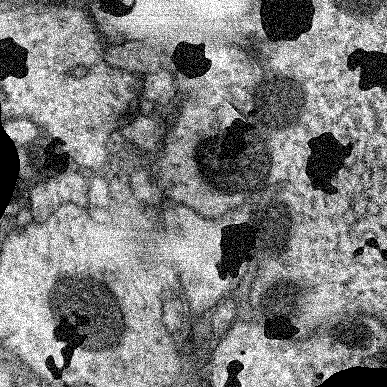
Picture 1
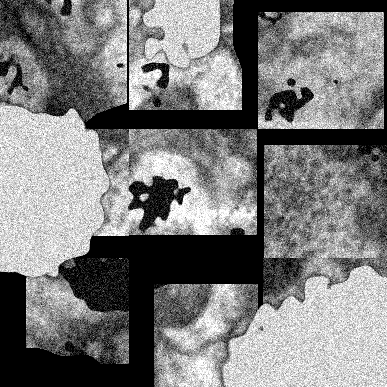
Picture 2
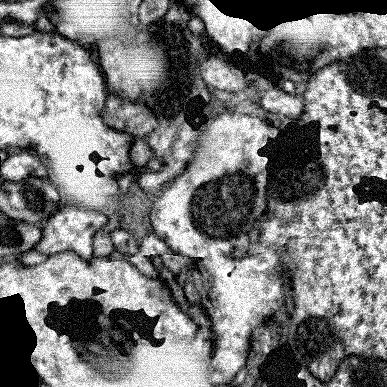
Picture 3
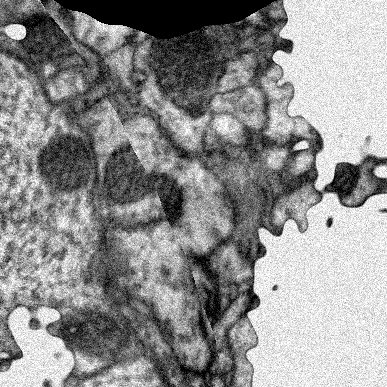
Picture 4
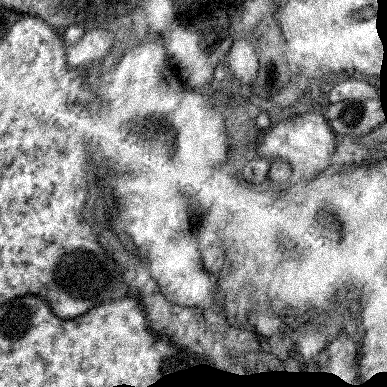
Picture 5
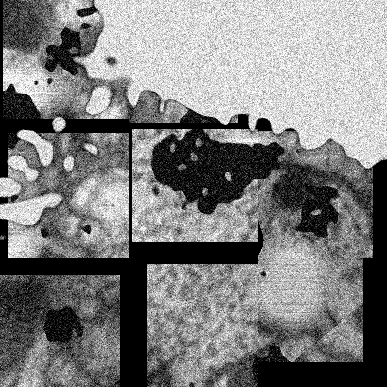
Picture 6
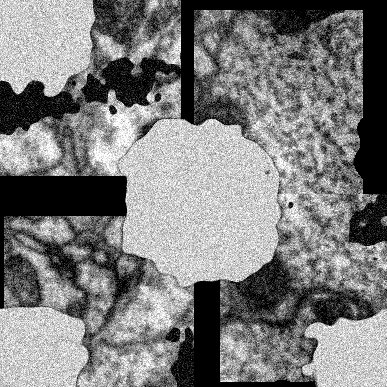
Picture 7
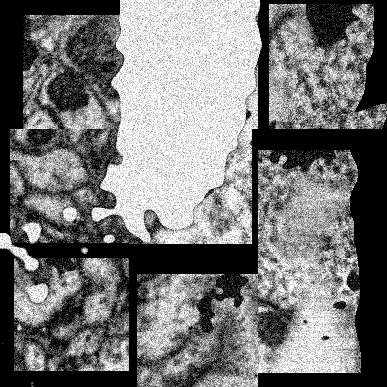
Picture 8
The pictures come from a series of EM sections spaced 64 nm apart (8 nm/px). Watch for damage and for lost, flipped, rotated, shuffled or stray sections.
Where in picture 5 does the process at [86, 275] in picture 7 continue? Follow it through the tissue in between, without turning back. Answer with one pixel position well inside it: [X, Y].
[208, 234]

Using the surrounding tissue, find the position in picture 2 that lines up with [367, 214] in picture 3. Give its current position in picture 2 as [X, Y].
[279, 178]

